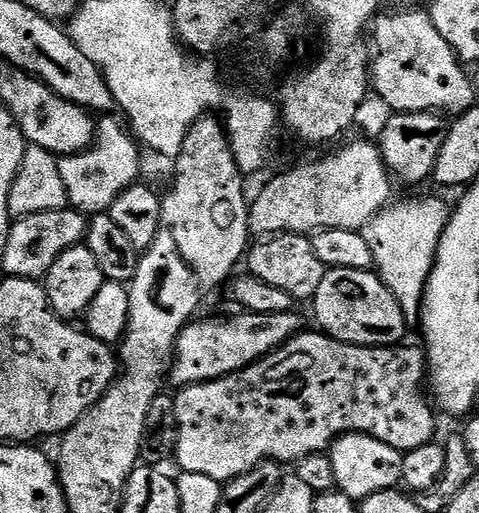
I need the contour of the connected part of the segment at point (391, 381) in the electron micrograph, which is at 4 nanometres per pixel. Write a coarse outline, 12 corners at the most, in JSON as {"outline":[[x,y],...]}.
{"outline":[[293,335],[175,396],[181,472],[437,438],[419,346]]}

